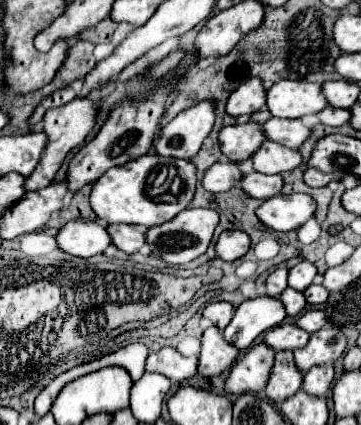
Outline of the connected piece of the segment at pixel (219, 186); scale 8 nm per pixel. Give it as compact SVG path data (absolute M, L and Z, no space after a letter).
M219 161L207 169L203 177L203 187L211 193L225 193L235 185L239 185L239 179L243 179L243 173L239 171L239 163Z

